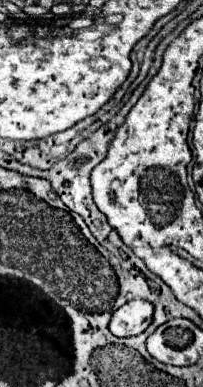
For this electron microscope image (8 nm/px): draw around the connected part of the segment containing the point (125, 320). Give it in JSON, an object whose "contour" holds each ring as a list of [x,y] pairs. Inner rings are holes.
{"contour":[[[130,300],[112,314],[108,328],[118,338],[136,336],[148,328],[148,324],[152,322],[152,314],[154,314],[154,306],[150,302]]]}

